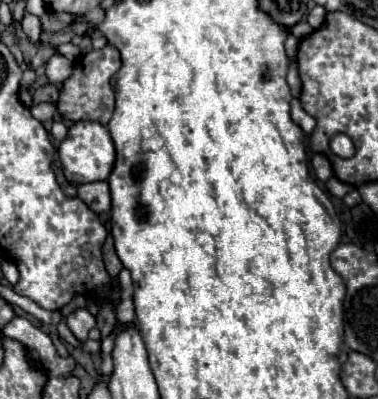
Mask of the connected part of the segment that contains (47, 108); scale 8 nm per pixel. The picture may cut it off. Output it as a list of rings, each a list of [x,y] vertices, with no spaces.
[[[44,102],[44,104],[32,106],[32,108],[30,108],[30,112],[32,112],[32,116],[34,116],[36,120],[46,122],[46,120],[52,120],[52,116],[54,116],[54,112],[56,112],[56,106],[54,106],[54,104]]]

